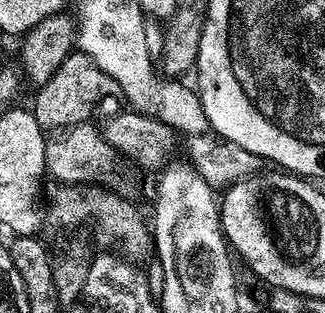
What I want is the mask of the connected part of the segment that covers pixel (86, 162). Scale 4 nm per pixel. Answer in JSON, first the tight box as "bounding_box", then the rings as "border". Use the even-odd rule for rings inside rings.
{"bounding_box":[45,123,139,198],"border":[[[94,123],[77,124],[60,131],[47,140],[45,162],[46,175],[60,180],[63,186],[99,186],[115,191],[124,198],[135,198],[139,192],[139,176],[136,165],[109,144]]]}

